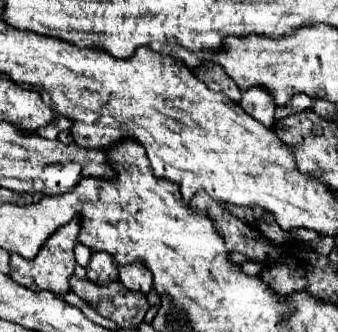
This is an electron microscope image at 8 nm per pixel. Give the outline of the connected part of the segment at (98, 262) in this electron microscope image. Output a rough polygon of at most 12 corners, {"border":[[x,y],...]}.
{"border":[[93,252],[87,278],[107,284],[119,278],[119,266],[105,252]]}

